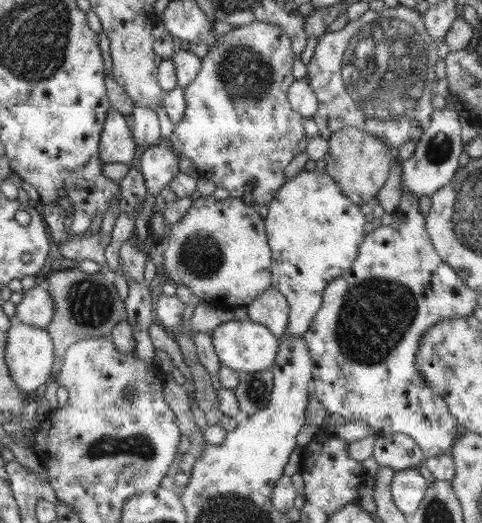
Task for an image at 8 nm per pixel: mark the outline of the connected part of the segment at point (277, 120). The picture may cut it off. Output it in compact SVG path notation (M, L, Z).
M253 23L245 25L244 27L236 27L232 32L218 37L210 46L208 53L204 58L201 58L201 67L196 75L196 80L192 80L192 84L184 88L184 99L186 99L186 108L180 123L175 124L175 129L170 135L170 142L172 142L173 151L179 158L188 158L196 166L197 178L208 178L212 180L218 188L226 188L230 196L240 197L246 189L247 184L253 184L251 191L252 198L256 205L269 204L269 202L276 196L278 189L286 182L287 178L284 176L284 168L290 164L290 161L298 154L306 150L306 133L304 132L303 123L305 118L296 112L288 101L288 90L295 82L292 74L292 65L294 60L294 53L292 52L292 45L290 37L284 33L284 29L276 25L267 23Z

